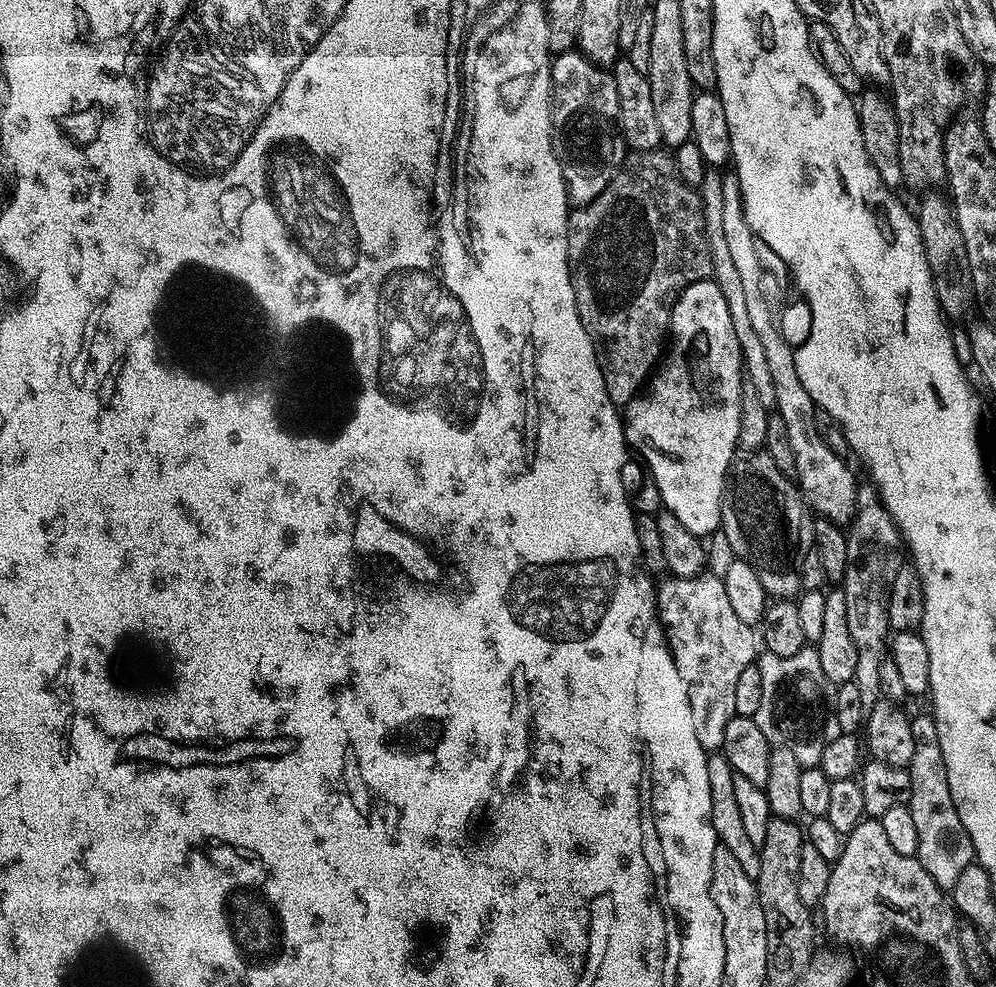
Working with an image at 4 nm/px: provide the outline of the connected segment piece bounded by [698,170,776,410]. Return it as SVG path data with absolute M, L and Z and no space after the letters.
M710 170L700 183L700 201L704 203L704 232L708 236L708 249L712 252L712 274L718 290L722 290L722 298L726 298L726 306L730 309L730 322L734 322L734 334L738 334L738 346L740 347L740 359L743 362L746 376L752 382L751 389L762 406L769 410L775 409L774 378L770 378L770 366L766 363L766 353L758 334L754 334L754 325L750 322L750 313L746 306L746 293L742 287L742 277L738 274L734 261L730 258L730 249L726 246L726 238L722 230L722 192L724 181L721 173Z

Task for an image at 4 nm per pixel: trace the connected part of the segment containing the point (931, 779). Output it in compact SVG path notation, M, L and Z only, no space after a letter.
M931 715L911 717L914 730L914 758L908 763L910 774L910 798L907 806L918 829L918 850L915 857L934 878L940 888L950 890L958 882L962 870L974 863L970 834L954 810L954 798L950 798L950 782L946 778L946 762L942 758L942 746L938 746L938 730Z

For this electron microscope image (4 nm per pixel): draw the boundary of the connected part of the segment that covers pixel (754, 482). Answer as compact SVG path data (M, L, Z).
M740 450L732 458L732 465L728 468L728 478L724 486L724 501L720 503L720 528L726 534L726 538L730 538L730 546L732 547L733 557L741 560L747 560L757 574L760 576L761 584L765 588L767 595L772 598L792 598L801 591L800 571L802 570L802 562L806 558L806 554L814 547L814 516L810 511L805 499L800 494L799 487L791 475L783 473L774 462L774 458L765 450Z

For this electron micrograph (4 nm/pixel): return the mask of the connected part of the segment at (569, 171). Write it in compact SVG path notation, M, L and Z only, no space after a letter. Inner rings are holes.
M579 50L559 53L552 61L552 145L572 206L594 202L626 159L618 118L618 86L614 86L609 69L590 62Z

